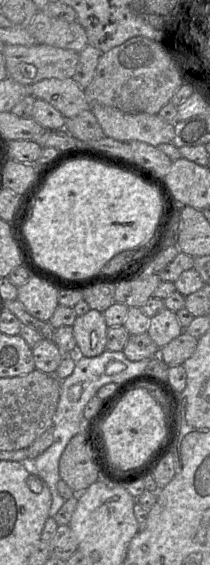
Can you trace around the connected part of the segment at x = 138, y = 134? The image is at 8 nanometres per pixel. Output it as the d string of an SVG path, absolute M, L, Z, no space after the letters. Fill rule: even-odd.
M91 105L91 111L105 136L119 141L139 141L157 147L163 143L171 143L175 136L174 123L167 123L155 114L125 113L116 108L103 105Z

